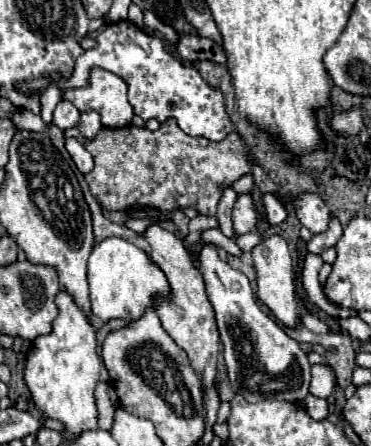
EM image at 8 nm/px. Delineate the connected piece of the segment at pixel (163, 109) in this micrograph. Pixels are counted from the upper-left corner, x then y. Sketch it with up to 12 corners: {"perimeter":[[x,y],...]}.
{"perimeter":[[131,20],[111,22],[55,86],[93,68],[125,80],[143,120],[189,136],[233,132],[219,88]]}

